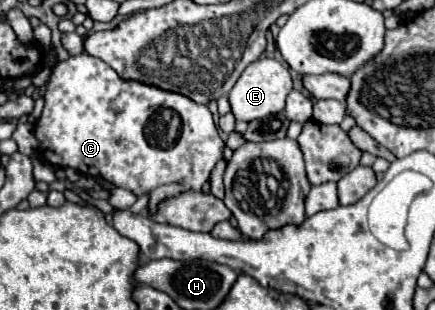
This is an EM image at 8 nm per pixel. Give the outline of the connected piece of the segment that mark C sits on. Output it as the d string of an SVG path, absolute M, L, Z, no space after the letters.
M87 53L59 61L53 67L45 93L45 107L33 133L39 141L37 157L55 167L71 167L91 177L95 177L97 169L105 181L123 187L133 195L149 195L149 215L155 215L157 205L165 199L179 197L185 191L199 191L225 149L213 123L213 115L205 105L199 105L185 95L161 91L139 81L123 81L107 63Z

